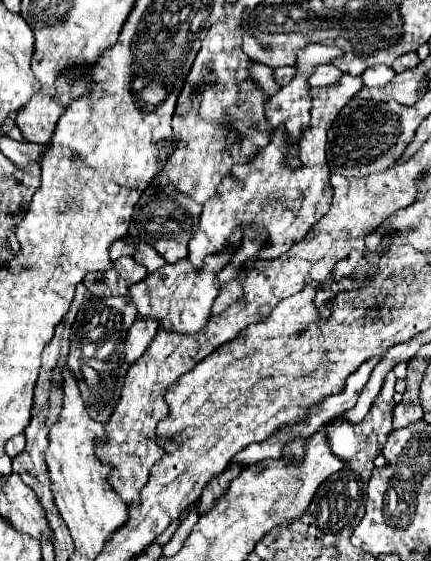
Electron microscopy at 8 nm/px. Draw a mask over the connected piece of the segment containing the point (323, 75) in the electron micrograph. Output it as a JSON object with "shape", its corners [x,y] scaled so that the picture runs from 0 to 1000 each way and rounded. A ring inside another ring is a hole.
{"shape":[[[740,116],[731,130],[717,137],[722,155],[759,155],[768,148],[782,148],[791,141],[791,127],[777,116]]]}

